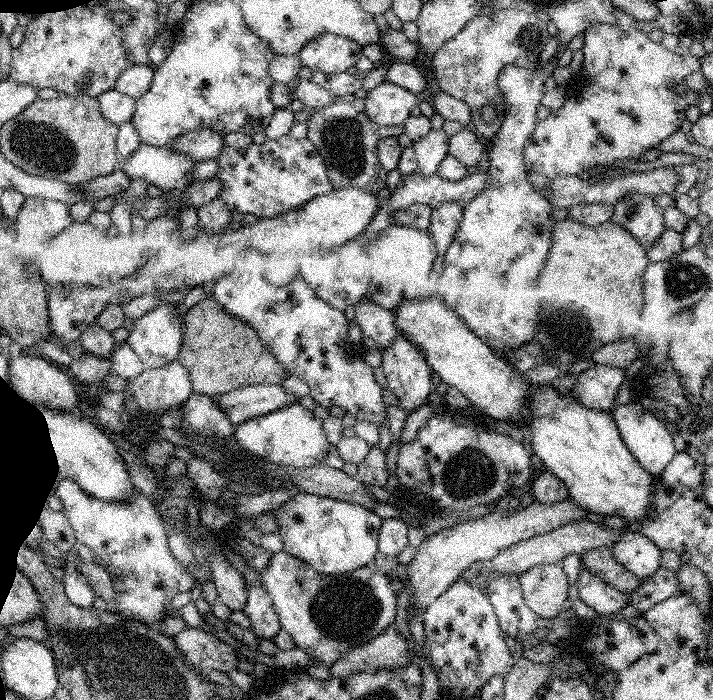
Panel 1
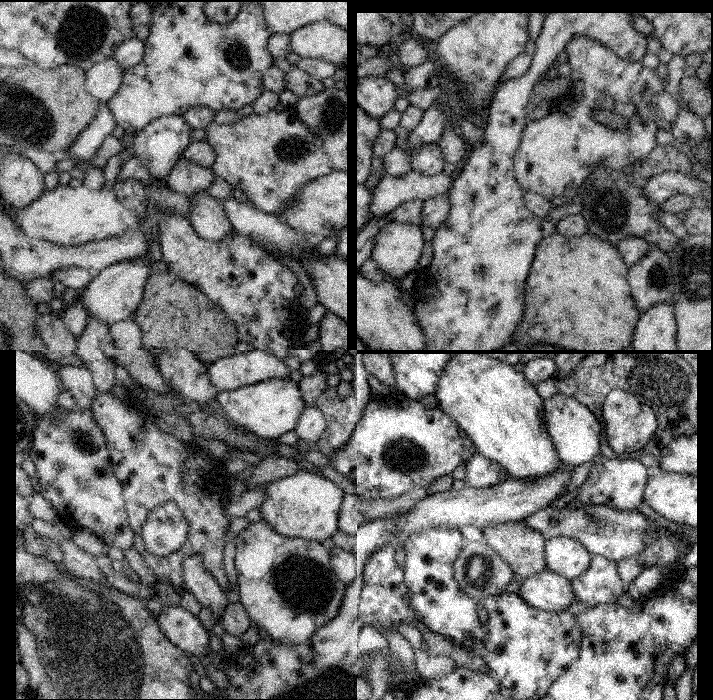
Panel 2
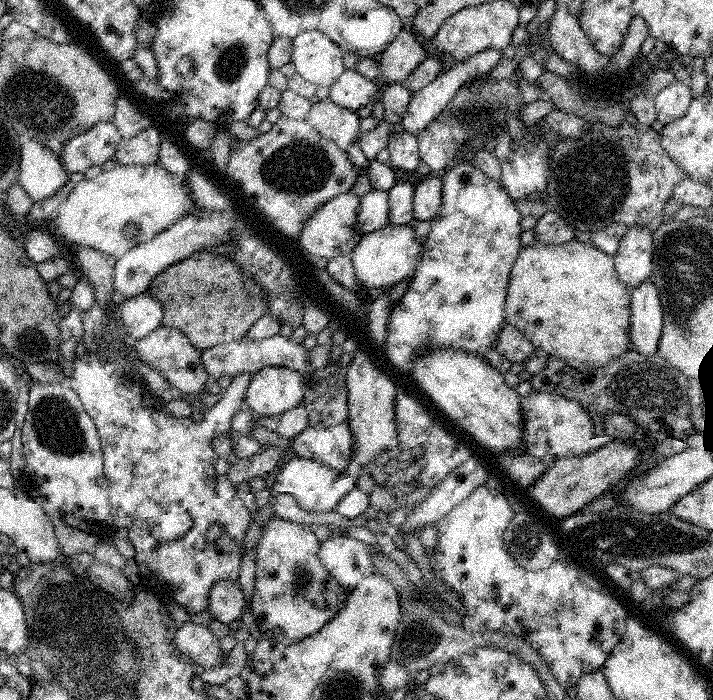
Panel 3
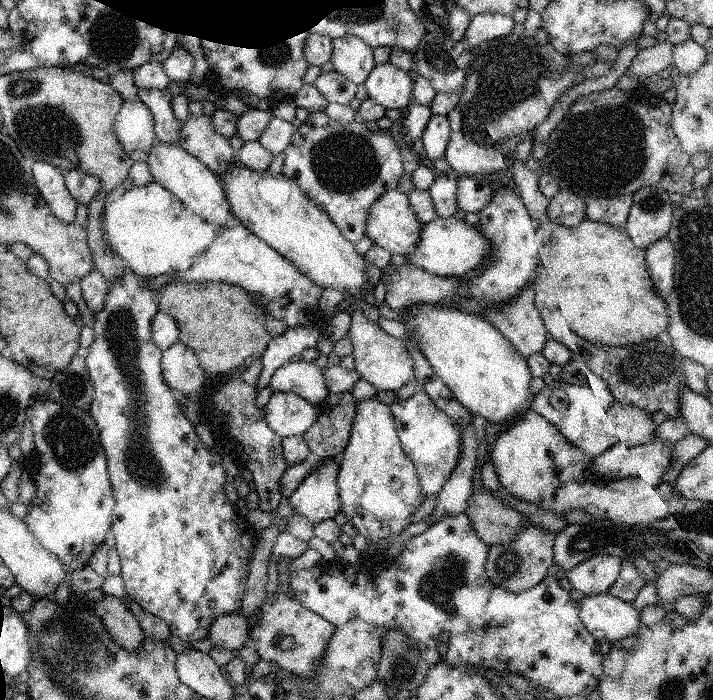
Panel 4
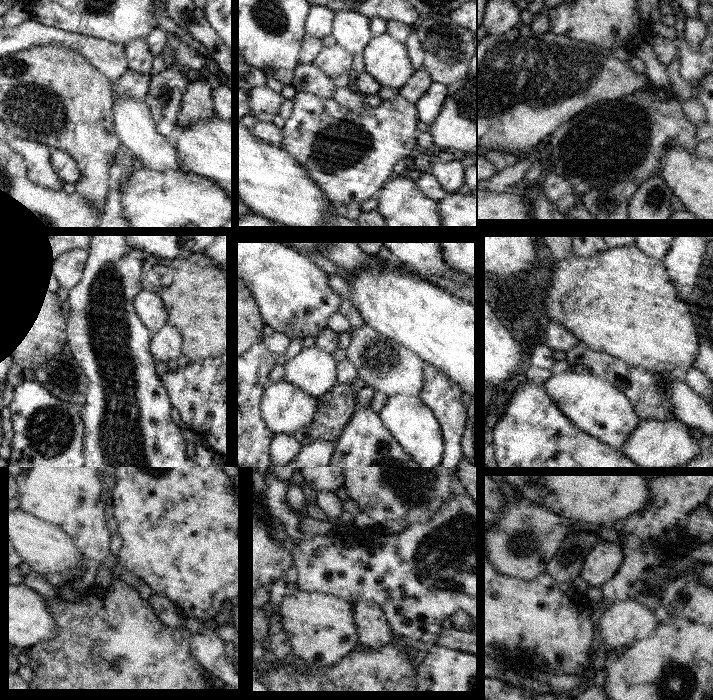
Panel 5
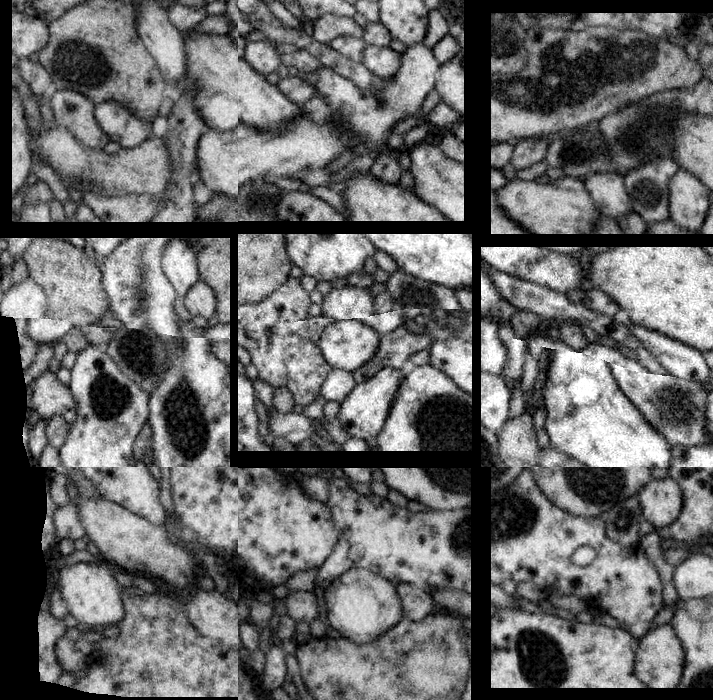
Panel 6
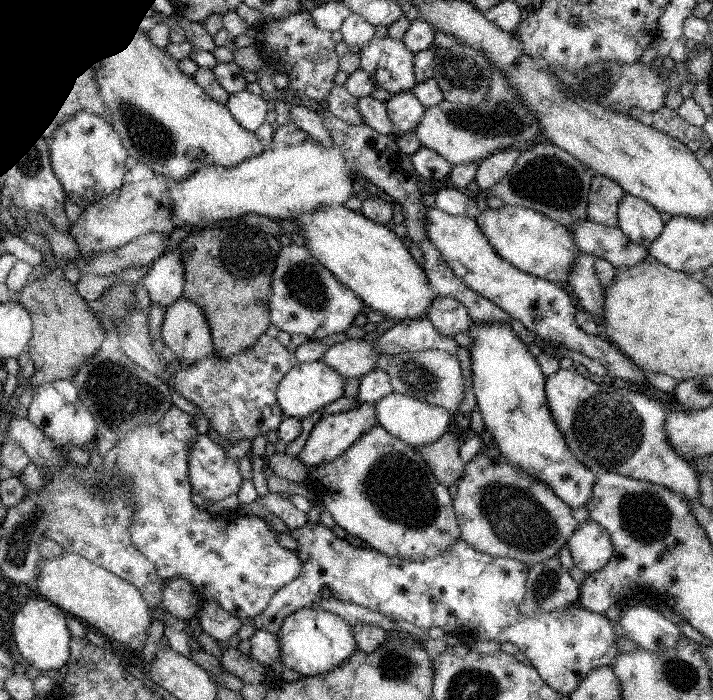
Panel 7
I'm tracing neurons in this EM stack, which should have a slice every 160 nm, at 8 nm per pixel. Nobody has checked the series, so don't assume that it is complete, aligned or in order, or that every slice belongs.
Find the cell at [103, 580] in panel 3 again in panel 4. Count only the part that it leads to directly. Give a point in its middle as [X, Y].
[125, 628]

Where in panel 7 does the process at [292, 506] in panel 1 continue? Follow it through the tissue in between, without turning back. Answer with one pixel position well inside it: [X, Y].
[333, 435]

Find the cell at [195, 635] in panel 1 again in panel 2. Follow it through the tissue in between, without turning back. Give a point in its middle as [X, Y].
[185, 630]

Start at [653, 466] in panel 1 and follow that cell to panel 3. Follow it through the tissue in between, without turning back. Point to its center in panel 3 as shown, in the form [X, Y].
[555, 427]

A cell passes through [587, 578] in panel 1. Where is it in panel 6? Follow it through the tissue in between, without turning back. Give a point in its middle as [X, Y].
[700, 577]

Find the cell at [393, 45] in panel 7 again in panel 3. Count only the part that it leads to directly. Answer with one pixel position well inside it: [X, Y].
[353, 91]

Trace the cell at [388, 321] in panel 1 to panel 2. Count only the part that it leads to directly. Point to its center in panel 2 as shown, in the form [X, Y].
[336, 335]

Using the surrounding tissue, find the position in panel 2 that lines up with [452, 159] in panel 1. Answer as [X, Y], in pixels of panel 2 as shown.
[433, 158]

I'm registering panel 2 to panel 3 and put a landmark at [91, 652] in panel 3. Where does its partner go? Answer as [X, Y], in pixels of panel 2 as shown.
[92, 656]

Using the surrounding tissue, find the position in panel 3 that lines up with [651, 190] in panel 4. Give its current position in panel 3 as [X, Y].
[640, 212]

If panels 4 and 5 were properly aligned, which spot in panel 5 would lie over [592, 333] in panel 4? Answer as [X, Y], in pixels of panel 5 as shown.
[608, 350]

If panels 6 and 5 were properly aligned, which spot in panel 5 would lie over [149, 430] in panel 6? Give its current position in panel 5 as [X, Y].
[89, 463]

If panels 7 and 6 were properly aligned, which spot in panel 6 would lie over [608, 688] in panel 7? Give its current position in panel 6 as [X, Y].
[679, 642]

